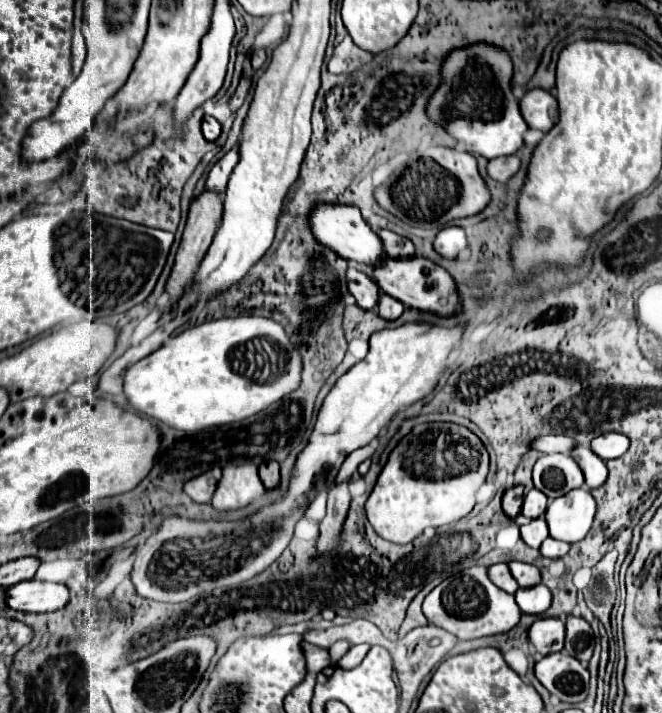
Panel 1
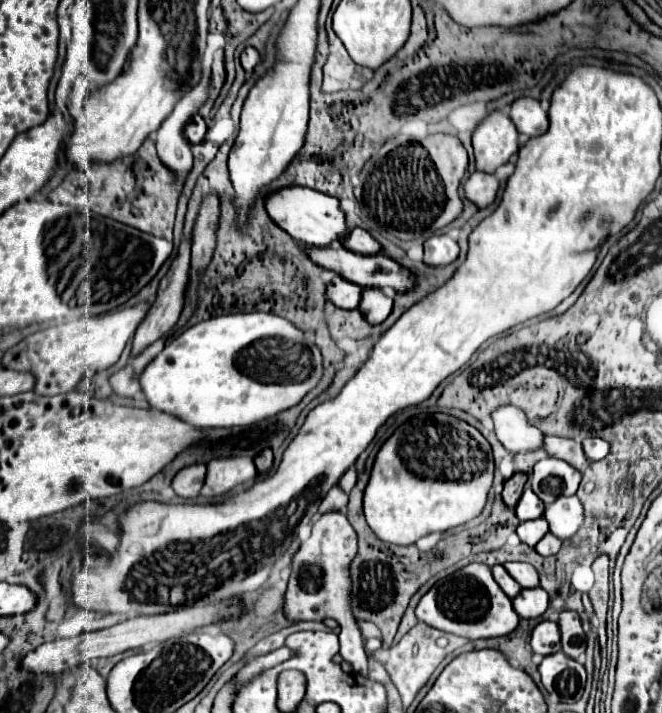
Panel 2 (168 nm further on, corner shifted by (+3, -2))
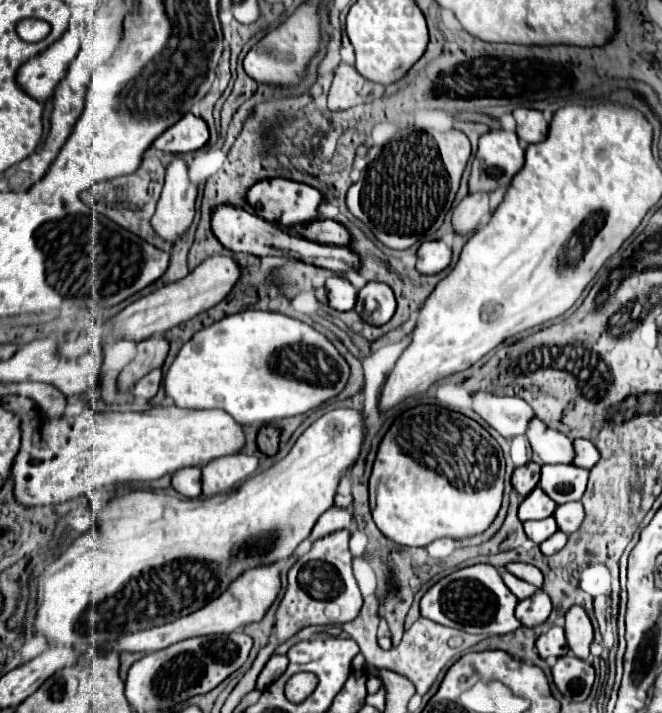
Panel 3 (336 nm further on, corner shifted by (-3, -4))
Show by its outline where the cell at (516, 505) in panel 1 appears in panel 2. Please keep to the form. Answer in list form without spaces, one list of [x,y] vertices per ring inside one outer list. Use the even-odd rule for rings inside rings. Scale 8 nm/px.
[[[514,473],[506,483],[504,483],[504,491],[502,491],[502,499],[508,507],[516,507],[520,495],[522,495],[522,489],[524,489],[524,483],[526,483],[528,475],[526,473]]]

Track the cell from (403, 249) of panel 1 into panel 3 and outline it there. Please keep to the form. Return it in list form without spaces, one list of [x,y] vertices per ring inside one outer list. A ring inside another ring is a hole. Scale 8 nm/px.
[[[322,219],[318,225],[310,225],[310,229],[292,229],[302,237],[308,237],[310,241],[320,241],[326,245],[350,245],[352,243],[352,233],[336,221]]]

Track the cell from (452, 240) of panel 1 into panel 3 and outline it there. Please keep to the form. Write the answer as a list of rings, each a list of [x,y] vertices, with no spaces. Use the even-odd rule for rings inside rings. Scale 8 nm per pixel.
[[[426,241],[418,249],[416,269],[426,275],[444,271],[452,261],[452,249],[444,241]]]

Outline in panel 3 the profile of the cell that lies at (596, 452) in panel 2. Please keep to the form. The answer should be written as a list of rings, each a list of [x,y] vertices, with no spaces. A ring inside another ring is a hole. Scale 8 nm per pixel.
[[[576,439],[574,441],[574,447],[576,447],[576,457],[574,457],[574,465],[580,465],[582,469],[592,469],[598,459],[600,459],[600,451],[598,447],[588,441],[588,439]]]

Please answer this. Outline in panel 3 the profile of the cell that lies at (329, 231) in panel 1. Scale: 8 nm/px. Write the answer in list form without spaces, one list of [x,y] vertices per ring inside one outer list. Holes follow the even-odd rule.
[[[270,179],[270,181],[260,181],[258,185],[254,185],[246,201],[250,205],[250,211],[256,213],[258,217],[270,223],[276,223],[284,229],[292,229],[294,225],[308,225],[320,219],[318,207],[322,205],[324,195],[306,183],[296,183],[290,179]]]

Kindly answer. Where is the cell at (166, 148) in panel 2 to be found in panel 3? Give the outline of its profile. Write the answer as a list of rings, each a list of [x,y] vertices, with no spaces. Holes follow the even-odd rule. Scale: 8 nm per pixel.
[[[174,157],[166,167],[166,183],[152,217],[152,225],[162,239],[174,243],[190,227],[196,195],[198,189],[188,177],[186,161]]]

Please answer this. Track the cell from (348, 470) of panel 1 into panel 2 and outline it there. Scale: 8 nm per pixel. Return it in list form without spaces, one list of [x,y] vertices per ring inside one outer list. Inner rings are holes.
[[[336,485],[336,487],[332,487],[332,489],[328,491],[328,495],[324,497],[324,501],[320,503],[318,513],[320,513],[320,515],[324,515],[324,513],[328,513],[328,511],[340,511],[340,513],[344,513],[344,511],[346,511],[346,505],[348,505],[348,495],[344,495],[344,493],[340,491],[340,487]]]

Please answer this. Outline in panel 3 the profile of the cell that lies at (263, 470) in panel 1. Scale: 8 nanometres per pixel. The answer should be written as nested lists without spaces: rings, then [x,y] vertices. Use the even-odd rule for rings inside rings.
[[[262,427],[258,431],[258,447],[260,447],[262,455],[268,455],[268,457],[276,455],[276,451],[278,451],[278,435],[280,433],[274,427]]]

